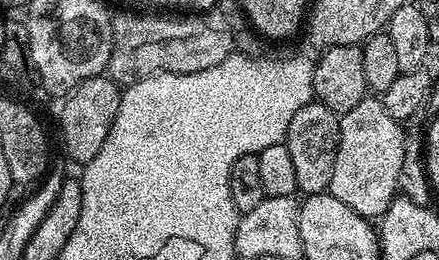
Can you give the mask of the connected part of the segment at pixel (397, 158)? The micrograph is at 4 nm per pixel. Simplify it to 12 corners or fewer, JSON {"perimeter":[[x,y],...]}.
{"perimeter":[[368,96],[341,115],[328,193],[381,220],[406,132]]}

